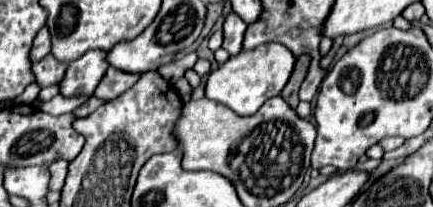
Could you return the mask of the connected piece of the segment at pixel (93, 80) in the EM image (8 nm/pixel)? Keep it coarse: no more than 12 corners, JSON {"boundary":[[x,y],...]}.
{"boundary":[[84,53],[60,83],[66,97],[92,95],[106,69],[106,53]]}

